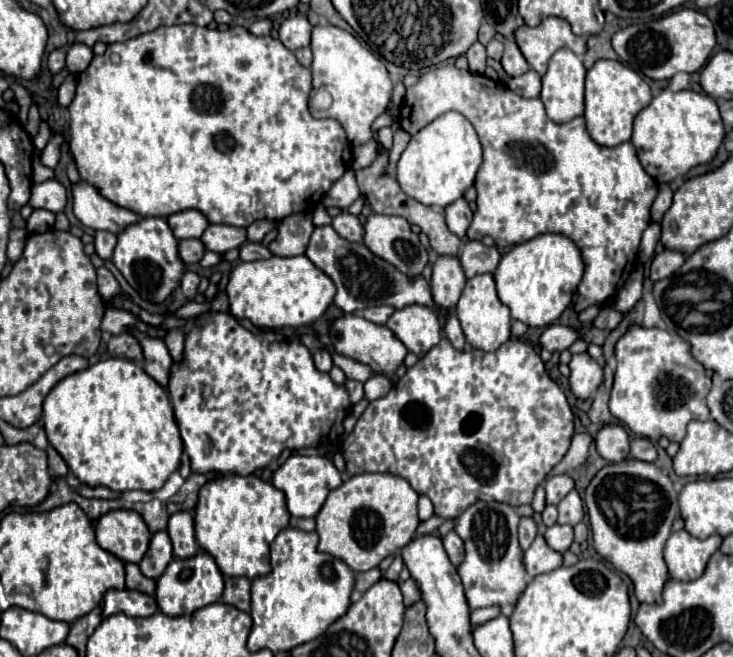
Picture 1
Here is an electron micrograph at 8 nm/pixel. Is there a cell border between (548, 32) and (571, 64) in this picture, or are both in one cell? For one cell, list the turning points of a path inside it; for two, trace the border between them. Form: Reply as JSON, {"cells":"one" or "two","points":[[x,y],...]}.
{"cells":"two","points":[[542,75],[545,75],[551,56],[559,48],[569,48],[569,50],[582,57]]}

